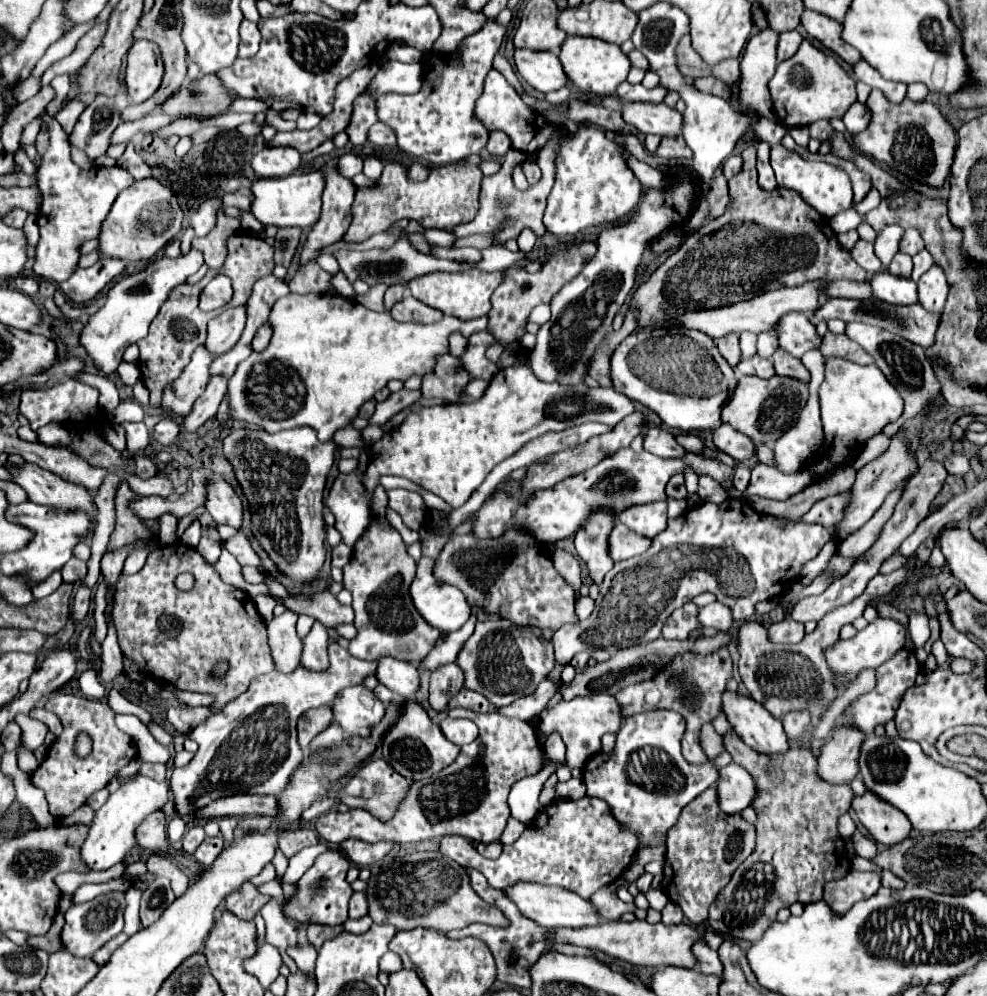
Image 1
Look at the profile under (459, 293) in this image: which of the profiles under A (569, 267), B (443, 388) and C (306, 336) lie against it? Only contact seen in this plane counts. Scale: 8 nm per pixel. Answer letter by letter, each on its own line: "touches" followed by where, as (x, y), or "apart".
A: touches (494, 290)
B: apart
C: touches (464, 320)

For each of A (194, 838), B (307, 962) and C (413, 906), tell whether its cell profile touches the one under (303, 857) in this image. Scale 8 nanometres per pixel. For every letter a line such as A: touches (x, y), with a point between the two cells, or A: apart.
A: apart
B: apart
C: apart

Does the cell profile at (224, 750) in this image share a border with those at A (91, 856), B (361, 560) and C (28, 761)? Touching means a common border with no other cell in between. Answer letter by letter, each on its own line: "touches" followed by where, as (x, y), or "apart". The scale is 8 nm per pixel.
A: touches (169, 787)
B: touches (358, 657)
C: apart

